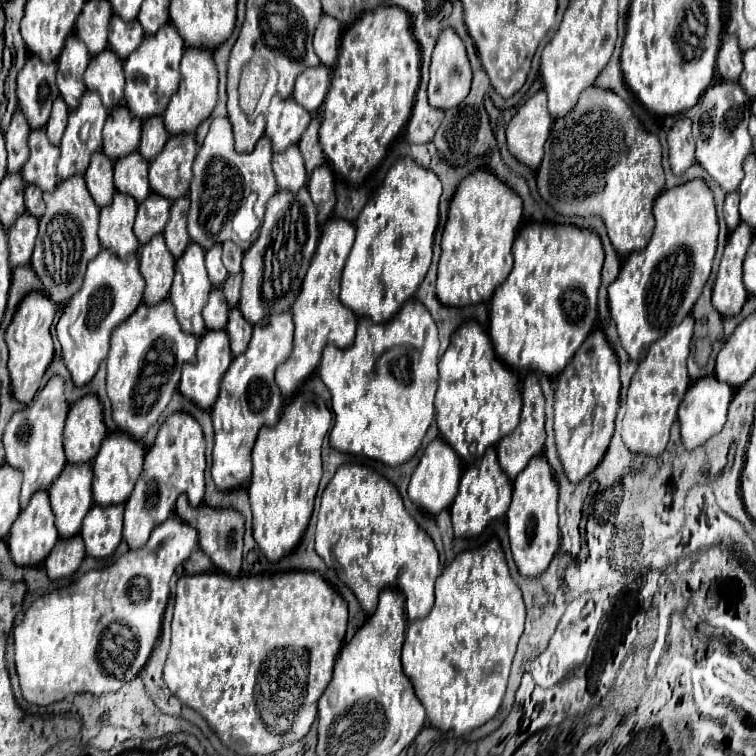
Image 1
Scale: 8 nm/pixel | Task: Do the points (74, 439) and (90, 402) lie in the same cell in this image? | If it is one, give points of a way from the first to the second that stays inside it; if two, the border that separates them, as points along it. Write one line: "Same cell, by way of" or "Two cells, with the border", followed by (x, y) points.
Same cell, by way of (73, 419)

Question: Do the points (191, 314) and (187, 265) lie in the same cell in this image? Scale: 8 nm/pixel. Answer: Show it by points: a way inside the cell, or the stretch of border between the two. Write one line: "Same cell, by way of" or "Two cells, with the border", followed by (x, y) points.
Same cell, by way of (188, 299), (197, 282)

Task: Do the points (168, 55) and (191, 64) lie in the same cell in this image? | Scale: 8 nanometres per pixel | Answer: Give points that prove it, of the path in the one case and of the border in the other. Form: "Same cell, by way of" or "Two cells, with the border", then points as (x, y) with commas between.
Two cells, with the border (162, 116), (166, 112), (167, 106), (169, 105), (171, 98), (175, 95), (175, 92), (179, 87), (179, 82), (181, 81), (180, 63), (186, 47)

